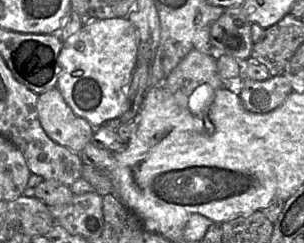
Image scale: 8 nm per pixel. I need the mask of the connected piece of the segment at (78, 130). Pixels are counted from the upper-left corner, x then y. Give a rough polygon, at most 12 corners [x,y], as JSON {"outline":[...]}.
{"outline":[[56,86],[38,95],[44,131],[79,154],[93,126],[73,112]]}

